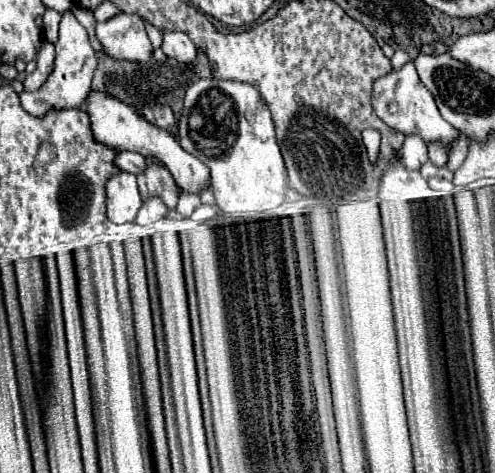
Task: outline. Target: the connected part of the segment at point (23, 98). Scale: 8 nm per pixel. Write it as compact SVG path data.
M66 11L62 21L60 21L60 39L56 43L56 59L54 59L54 71L50 73L48 81L36 91L36 93L20 93L20 103L22 107L36 117L42 117L48 109L66 109L66 107L80 107L88 93L90 93L90 83L94 77L96 69L96 53L90 45L88 31L78 23L78 19Z

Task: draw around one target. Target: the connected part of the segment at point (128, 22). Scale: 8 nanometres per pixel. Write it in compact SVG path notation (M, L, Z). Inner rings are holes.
M120 13L104 23L96 23L96 37L110 57L126 61L150 61L152 57L152 43L136 13Z

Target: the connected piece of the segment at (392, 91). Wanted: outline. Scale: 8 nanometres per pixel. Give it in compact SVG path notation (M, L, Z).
M412 61L406 63L400 69L390 71L388 75L380 77L374 83L372 107L374 107L374 113L386 125L390 125L396 131L402 131L404 135L420 135L426 143L430 143L430 141L444 141L444 145L450 145L456 139L456 135L458 135L458 131L450 123L446 123L442 119L442 115L440 115L440 111L438 111L432 95L420 83L416 67L412 65Z

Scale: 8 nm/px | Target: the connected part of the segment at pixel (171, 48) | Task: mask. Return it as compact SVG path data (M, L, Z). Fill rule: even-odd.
M162 31L162 51L166 57L192 63L196 57L196 47L190 37L182 31Z

